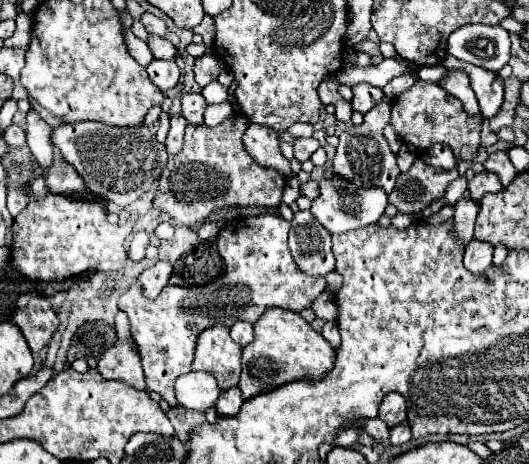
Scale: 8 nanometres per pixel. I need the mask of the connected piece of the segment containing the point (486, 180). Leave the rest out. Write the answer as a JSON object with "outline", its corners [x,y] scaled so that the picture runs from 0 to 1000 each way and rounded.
{"outline":[[[911,369],[911,373],[900,373],[896,377],[896,386],[885,394],[885,407],[892,412],[892,429],[896,433],[907,433],[919,416],[941,416],[953,403],[949,403],[941,377],[922,373],[922,369]]]}

